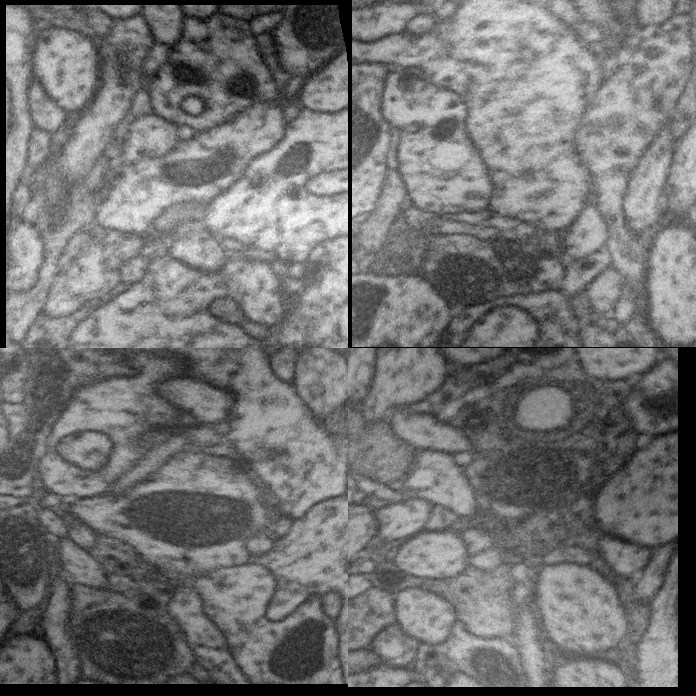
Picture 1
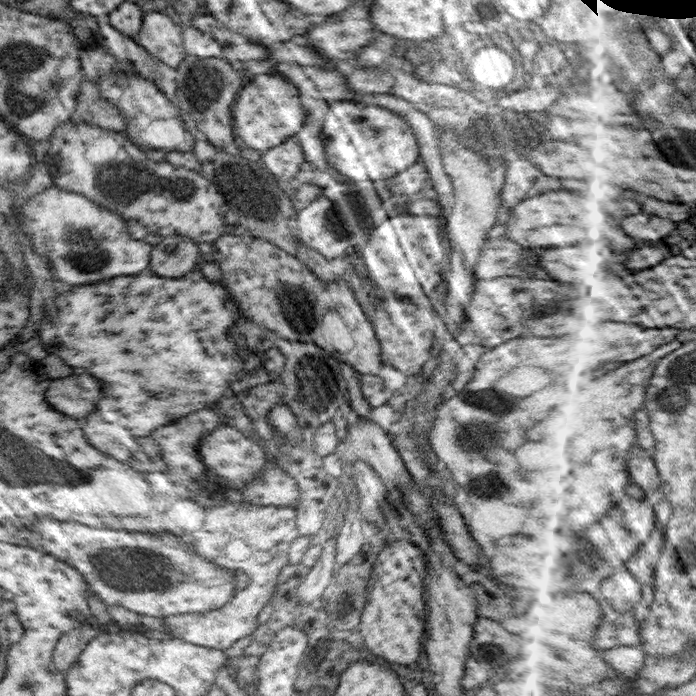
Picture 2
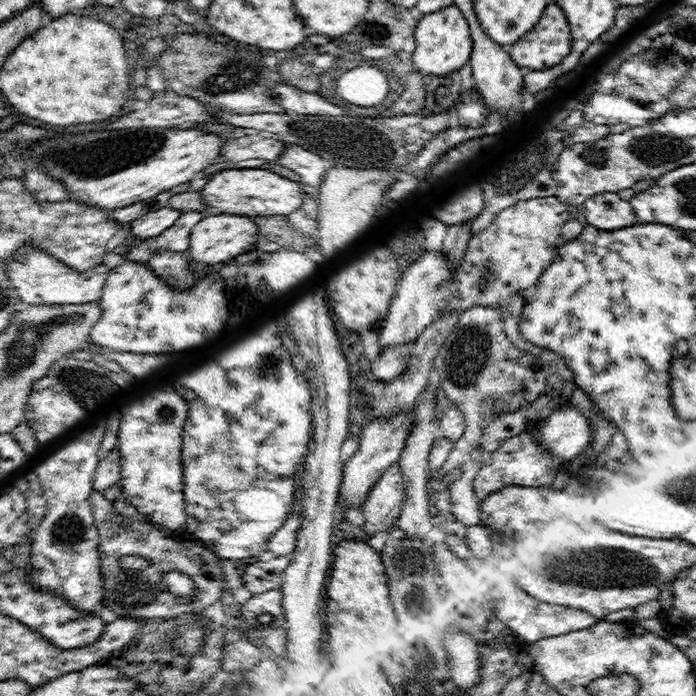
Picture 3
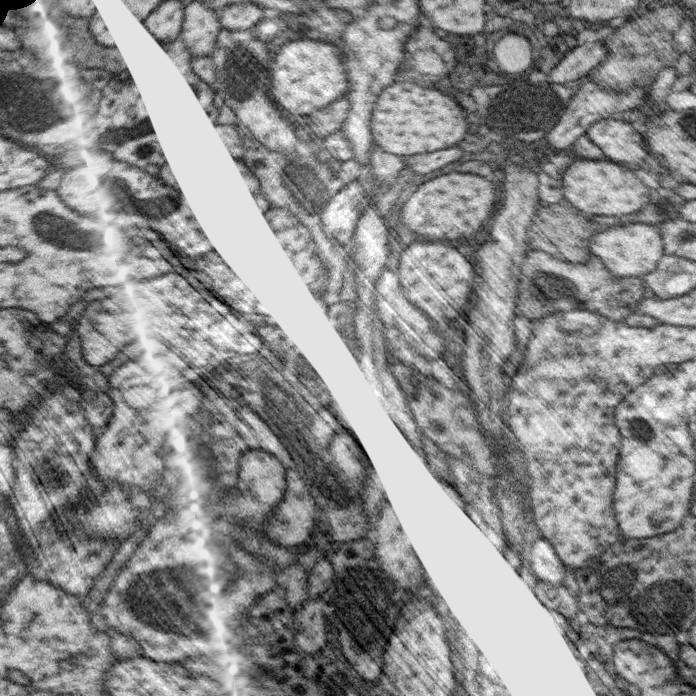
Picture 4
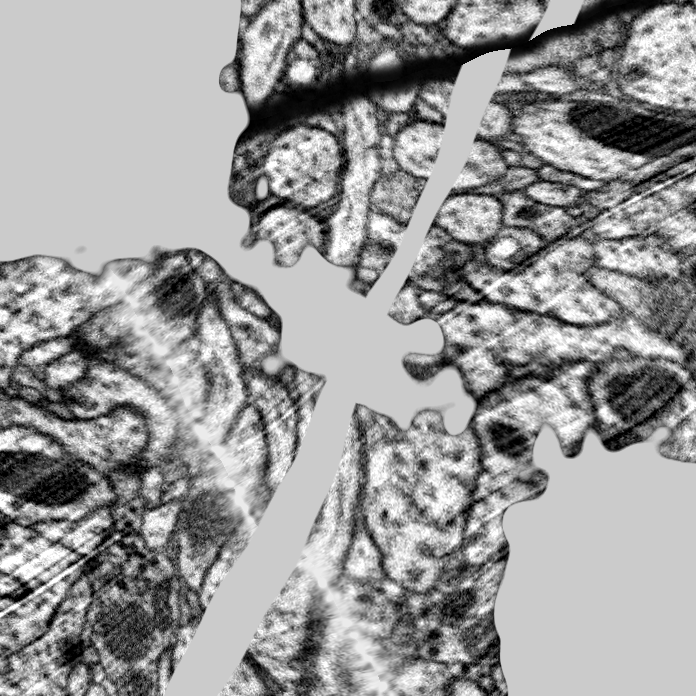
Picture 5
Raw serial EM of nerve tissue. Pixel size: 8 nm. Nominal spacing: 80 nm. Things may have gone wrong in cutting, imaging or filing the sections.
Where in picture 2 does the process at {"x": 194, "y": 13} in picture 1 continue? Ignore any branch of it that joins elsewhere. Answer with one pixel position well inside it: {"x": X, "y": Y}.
{"x": 129, "y": 18}

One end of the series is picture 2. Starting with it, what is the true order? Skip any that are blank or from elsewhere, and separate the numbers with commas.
2, 3, 5, 4, 1

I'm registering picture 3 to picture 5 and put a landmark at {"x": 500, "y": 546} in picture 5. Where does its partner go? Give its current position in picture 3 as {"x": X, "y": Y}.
{"x": 150, "y": 511}

